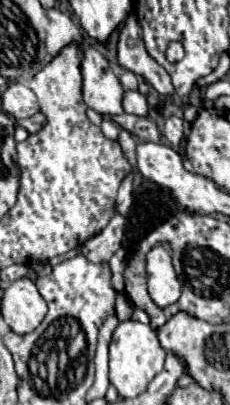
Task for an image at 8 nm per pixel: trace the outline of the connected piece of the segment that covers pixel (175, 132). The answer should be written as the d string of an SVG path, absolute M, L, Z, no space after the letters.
M168 117L166 119L166 127L164 127L164 139L170 145L178 145L182 141L182 119L180 117Z

